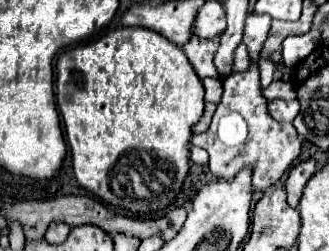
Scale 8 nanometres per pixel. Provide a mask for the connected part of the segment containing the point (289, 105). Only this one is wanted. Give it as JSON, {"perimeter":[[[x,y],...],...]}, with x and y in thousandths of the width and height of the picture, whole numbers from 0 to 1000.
{"perimeter":[[[830,398],[818,406],[818,446],[830,446],[830,470],[842,470],[848,486],[891,486],[909,446],[909,406]]]}

